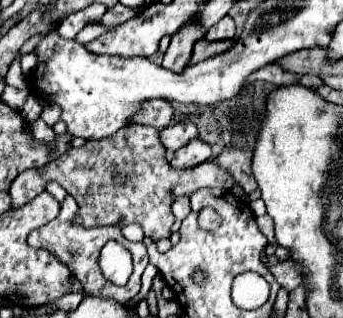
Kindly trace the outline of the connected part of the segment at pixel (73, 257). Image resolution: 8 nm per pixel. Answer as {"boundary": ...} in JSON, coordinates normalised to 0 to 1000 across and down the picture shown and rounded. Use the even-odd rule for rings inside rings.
{"boundary":[[[195,616],[190,635],[178,642],[178,667],[166,673],[166,686],[155,686],[149,698],[137,698],[131,711],[96,723],[79,748],[85,774],[96,780],[131,780],[143,792],[155,792],[190,836],[201,836],[201,849],[213,855],[213,868],[242,893],[242,925],[271,925],[271,931],[300,931],[300,937],[335,937],[341,950],[376,950],[411,906],[411,862],[423,849],[423,836],[434,830],[434,805],[429,805],[429,774],[417,761],[376,761],[359,736],[353,736],[353,711],[294,711],[294,717],[248,717],[236,704],[219,704],[219,679],[224,679],[224,635],[213,616]],[[312,755],[341,755],[353,761],[382,799],[388,799],[388,862],[370,899],[335,899],[329,887],[318,887],[283,830],[289,811],[289,786]]]}

